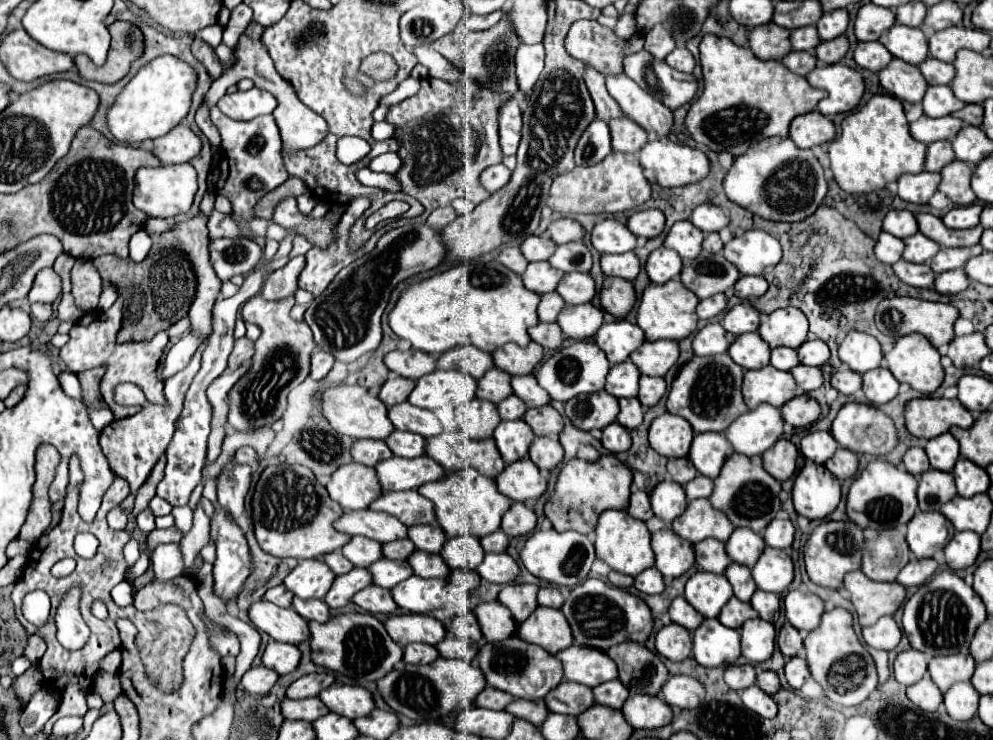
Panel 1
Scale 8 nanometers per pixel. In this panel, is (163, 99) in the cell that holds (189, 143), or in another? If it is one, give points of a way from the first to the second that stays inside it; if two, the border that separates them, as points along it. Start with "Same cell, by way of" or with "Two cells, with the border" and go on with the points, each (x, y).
Two cells, with the border (150, 141), (161, 136), (165, 136), (165, 134), (168, 134), (175, 126), (177, 126), (177, 124), (183, 122)

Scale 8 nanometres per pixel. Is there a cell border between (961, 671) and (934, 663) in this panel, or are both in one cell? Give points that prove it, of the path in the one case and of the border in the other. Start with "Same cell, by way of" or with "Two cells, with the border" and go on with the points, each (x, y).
Same cell, by way of (947, 671)

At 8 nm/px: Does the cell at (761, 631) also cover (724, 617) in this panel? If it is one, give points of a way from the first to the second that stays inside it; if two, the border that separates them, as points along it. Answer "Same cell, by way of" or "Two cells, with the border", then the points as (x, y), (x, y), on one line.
Two cells, with the border (740, 631), (741, 626), (743, 626), (743, 624), (747, 620), (757, 619), (760, 617)

